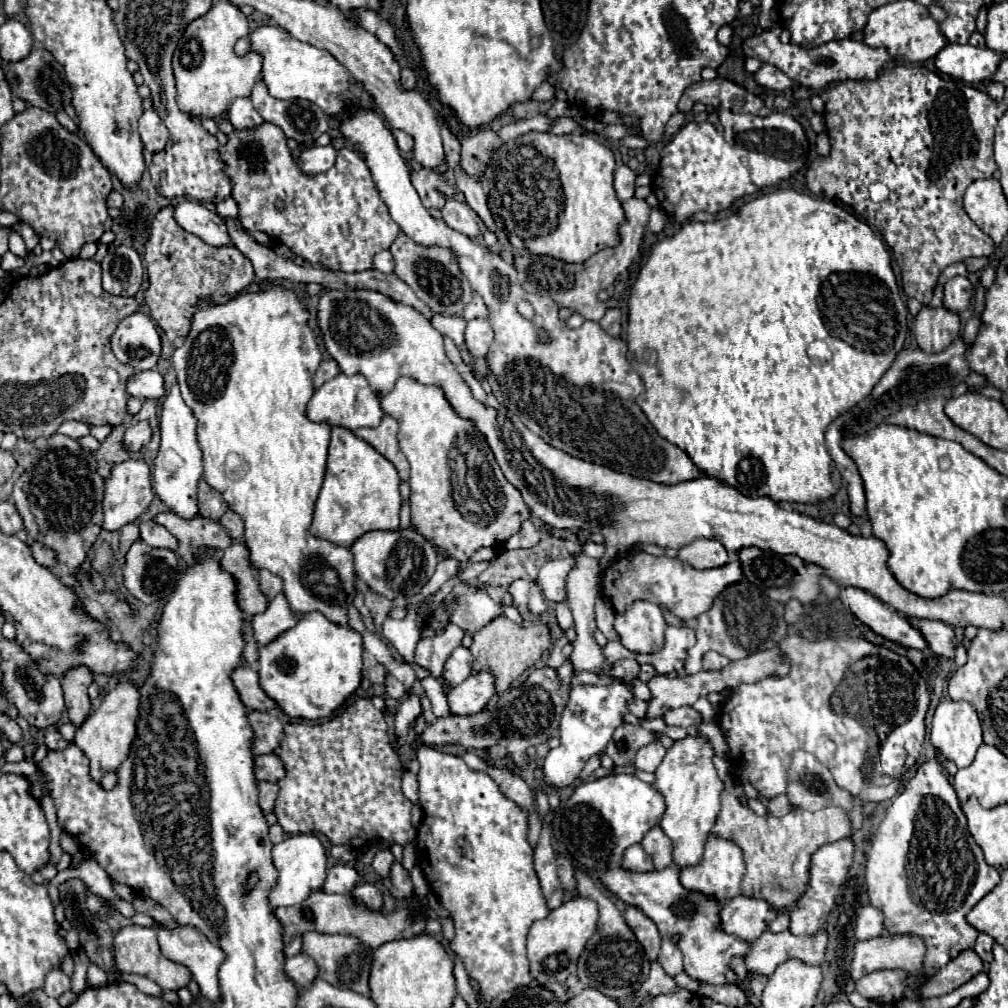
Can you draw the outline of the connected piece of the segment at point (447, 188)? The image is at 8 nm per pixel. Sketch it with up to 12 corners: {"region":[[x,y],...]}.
{"region":[[451,168],[413,170],[411,182],[425,208],[443,208],[439,192],[463,202]]}

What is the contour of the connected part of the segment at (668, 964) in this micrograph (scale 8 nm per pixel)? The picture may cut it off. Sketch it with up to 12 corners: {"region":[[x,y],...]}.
{"region":[[673,938],[661,940],[659,962],[669,976],[683,972]]}

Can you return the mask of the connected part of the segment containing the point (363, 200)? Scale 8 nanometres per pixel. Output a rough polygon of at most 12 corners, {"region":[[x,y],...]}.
{"region":[[275,124],[221,146],[245,230],[363,272],[401,228],[363,158],[307,176]]}

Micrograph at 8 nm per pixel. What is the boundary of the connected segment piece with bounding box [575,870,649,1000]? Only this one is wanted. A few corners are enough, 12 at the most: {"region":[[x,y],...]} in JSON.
{"region":[[581,870],[579,896],[599,906],[579,980],[611,998],[635,994],[649,960],[623,912]]}

